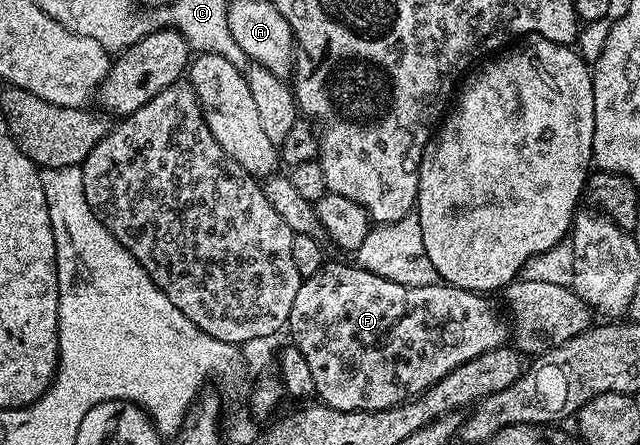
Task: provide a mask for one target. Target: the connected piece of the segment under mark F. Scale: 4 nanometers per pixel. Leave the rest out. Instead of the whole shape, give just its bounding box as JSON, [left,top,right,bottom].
[287,261,513,412]

